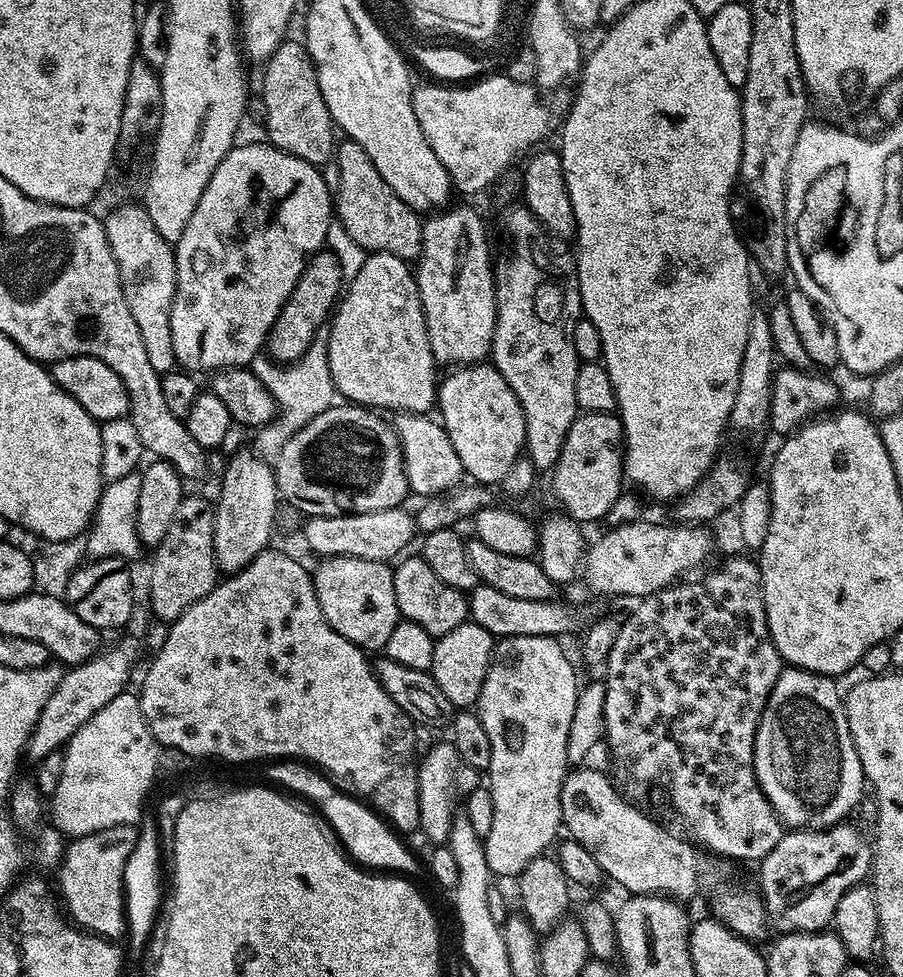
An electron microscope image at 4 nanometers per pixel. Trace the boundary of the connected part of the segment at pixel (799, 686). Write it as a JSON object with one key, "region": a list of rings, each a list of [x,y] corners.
{"region":[[[785,667],[762,710],[754,738],[754,774],[758,778],[762,794],[766,794],[785,829],[831,828],[834,824],[847,821],[865,799],[866,781],[862,762],[858,758],[858,750],[852,741],[844,713],[845,697],[836,689],[836,684],[833,677],[823,676],[821,672]]]}

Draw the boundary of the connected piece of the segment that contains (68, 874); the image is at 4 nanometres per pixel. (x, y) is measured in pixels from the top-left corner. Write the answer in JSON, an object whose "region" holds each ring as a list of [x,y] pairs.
{"region":[[[123,824],[110,826],[89,836],[75,837],[65,847],[64,859],[58,869],[58,896],[62,901],[63,911],[76,927],[86,932],[94,932],[113,942],[119,941],[120,935],[125,935],[128,922],[124,907],[123,872],[139,836],[137,825]]]}

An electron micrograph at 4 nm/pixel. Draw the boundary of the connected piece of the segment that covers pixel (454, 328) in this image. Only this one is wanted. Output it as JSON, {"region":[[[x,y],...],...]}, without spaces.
{"region":[[[452,207],[423,221],[422,250],[414,268],[430,350],[440,366],[487,361],[496,329],[494,256],[488,253],[488,232],[474,209]]]}

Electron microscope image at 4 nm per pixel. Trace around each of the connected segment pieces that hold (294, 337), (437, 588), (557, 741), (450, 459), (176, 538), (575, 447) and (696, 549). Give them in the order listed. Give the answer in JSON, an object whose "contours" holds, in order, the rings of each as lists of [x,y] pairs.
{"contours":[[[[321,250],[308,259],[306,270],[302,270],[302,278],[298,278],[298,286],[294,286],[294,294],[282,306],[282,314],[274,322],[266,341],[266,352],[271,359],[290,364],[302,358],[314,338],[329,323],[330,317],[342,295],[342,266],[333,252]]],[[[407,556],[392,568],[394,598],[398,602],[401,617],[422,626],[422,630],[434,638],[450,634],[454,626],[462,626],[469,619],[468,596],[454,590],[454,586],[446,586],[446,582],[442,582],[442,578],[438,578],[438,574],[426,566],[423,556]]],[[[505,636],[495,645],[492,653],[492,664],[488,668],[486,678],[482,682],[478,711],[482,726],[486,726],[486,734],[490,734],[490,766],[486,773],[487,787],[492,790],[494,798],[494,826],[490,826],[490,834],[483,836],[484,849],[486,850],[486,862],[490,866],[493,877],[509,876],[515,878],[522,870],[526,870],[526,862],[545,855],[556,836],[556,831],[561,831],[560,822],[560,795],[562,794],[562,782],[570,771],[567,760],[567,734],[569,733],[570,718],[573,717],[578,683],[576,684],[576,672],[564,653],[564,648],[559,639],[551,636]]],[[[405,412],[395,417],[394,427],[400,439],[400,445],[402,446],[408,487],[415,495],[417,492],[420,498],[439,496],[442,492],[453,491],[463,481],[460,479],[465,479],[466,473],[462,462],[458,458],[458,454],[454,454],[454,446],[450,446],[450,438],[446,434],[444,425],[440,423],[439,419],[419,412]]],[[[185,495],[174,514],[174,522],[170,522],[170,530],[166,530],[166,538],[156,545],[152,556],[152,569],[148,572],[148,604],[152,612],[163,622],[171,622],[186,614],[194,602],[206,598],[210,590],[218,583],[218,569],[214,558],[214,518],[216,513],[213,505],[208,504],[200,496]]],[[[585,412],[566,434],[562,454],[551,469],[552,492],[561,509],[573,520],[603,521],[626,484],[624,475],[624,427],[619,415],[611,412]]],[[[639,520],[634,523],[624,523],[620,527],[607,529],[606,534],[602,535],[600,541],[592,543],[587,547],[585,551],[585,558],[582,562],[582,580],[584,576],[585,582],[588,584],[589,588],[594,592],[600,592],[606,596],[612,594],[616,596],[636,596],[635,598],[643,598],[649,596],[650,593],[660,592],[661,589],[668,587],[673,583],[677,583],[683,576],[684,572],[688,572],[696,567],[698,567],[712,552],[712,538],[711,536],[702,528],[702,526],[696,524],[669,524],[666,526],[664,524],[652,524],[646,522],[647,520]]]]}

